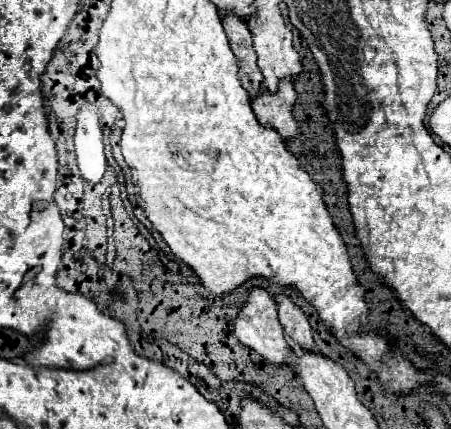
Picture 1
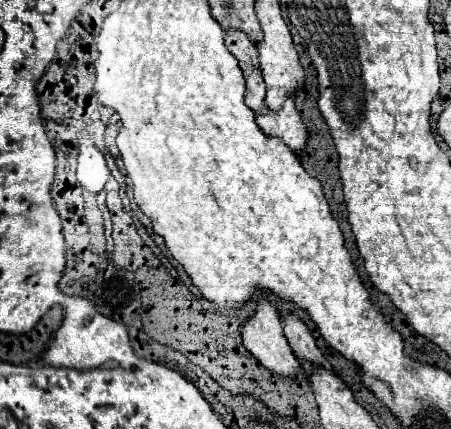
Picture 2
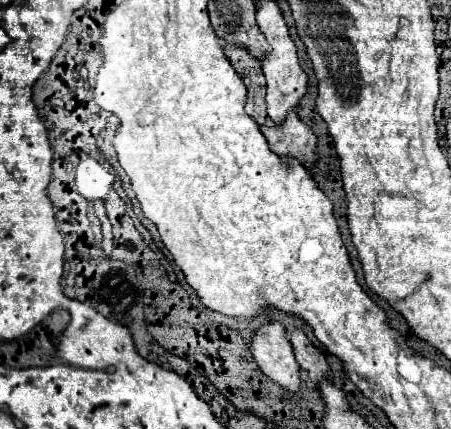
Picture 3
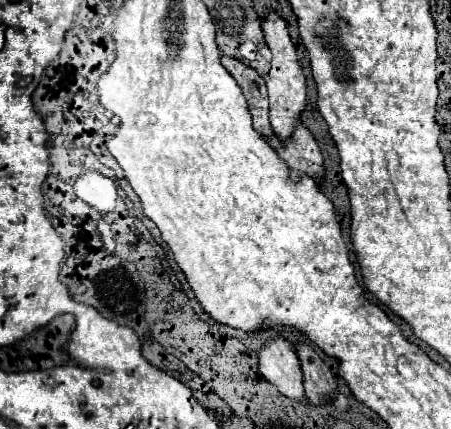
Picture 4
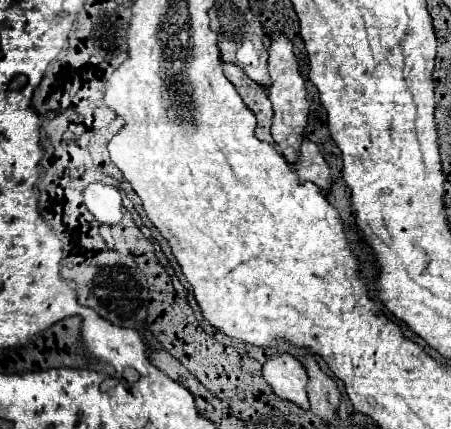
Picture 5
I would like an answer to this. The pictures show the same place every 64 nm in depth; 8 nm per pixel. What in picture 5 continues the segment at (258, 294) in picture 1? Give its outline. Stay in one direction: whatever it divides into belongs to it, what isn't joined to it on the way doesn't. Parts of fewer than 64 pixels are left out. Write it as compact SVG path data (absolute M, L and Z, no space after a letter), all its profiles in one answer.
M276 352L268 356L262 366L262 374L280 398L290 400L304 410L310 408L306 396L306 370L294 356L286 352Z

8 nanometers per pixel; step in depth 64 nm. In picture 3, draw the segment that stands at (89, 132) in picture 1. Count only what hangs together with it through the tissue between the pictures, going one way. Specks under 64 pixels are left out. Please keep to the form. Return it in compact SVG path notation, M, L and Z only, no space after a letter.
M84 156L76 168L76 188L86 200L106 200L114 176L92 156Z

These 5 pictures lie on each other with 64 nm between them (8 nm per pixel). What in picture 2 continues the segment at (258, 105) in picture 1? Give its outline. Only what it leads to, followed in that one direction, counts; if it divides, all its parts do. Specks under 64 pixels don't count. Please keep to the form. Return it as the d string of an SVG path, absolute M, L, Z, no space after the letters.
M292 96L288 100L284 100L280 110L264 108L260 114L256 114L256 124L262 128L262 132L266 136L280 138L296 154L300 154L300 150L304 150L308 134L306 134L304 124L300 122Z

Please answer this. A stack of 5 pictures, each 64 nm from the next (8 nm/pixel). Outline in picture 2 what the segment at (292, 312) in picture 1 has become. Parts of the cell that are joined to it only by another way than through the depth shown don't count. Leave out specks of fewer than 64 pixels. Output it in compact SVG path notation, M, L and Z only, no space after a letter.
M282 312L282 326L298 360L306 360L310 364L324 364L324 356L318 350L314 336L304 320L294 316L292 312Z

